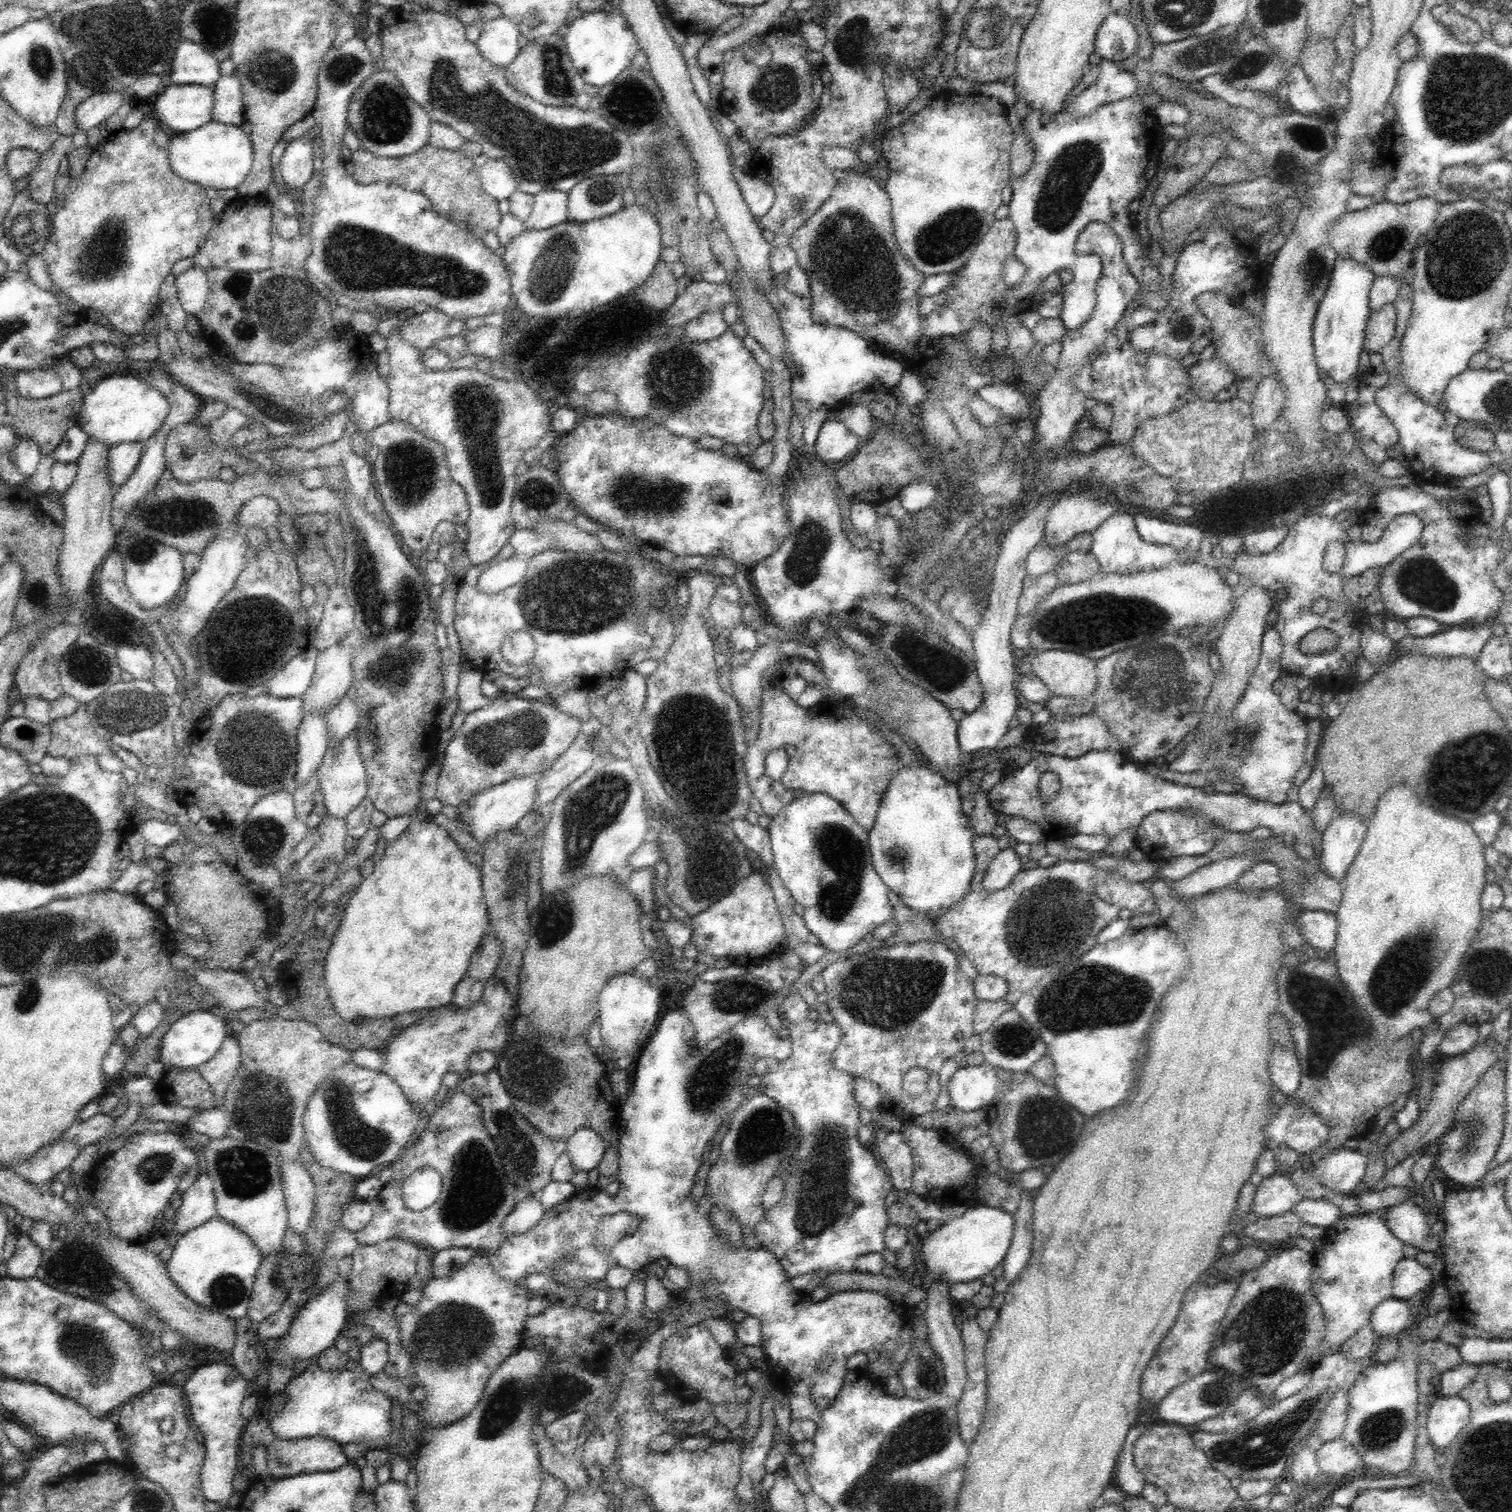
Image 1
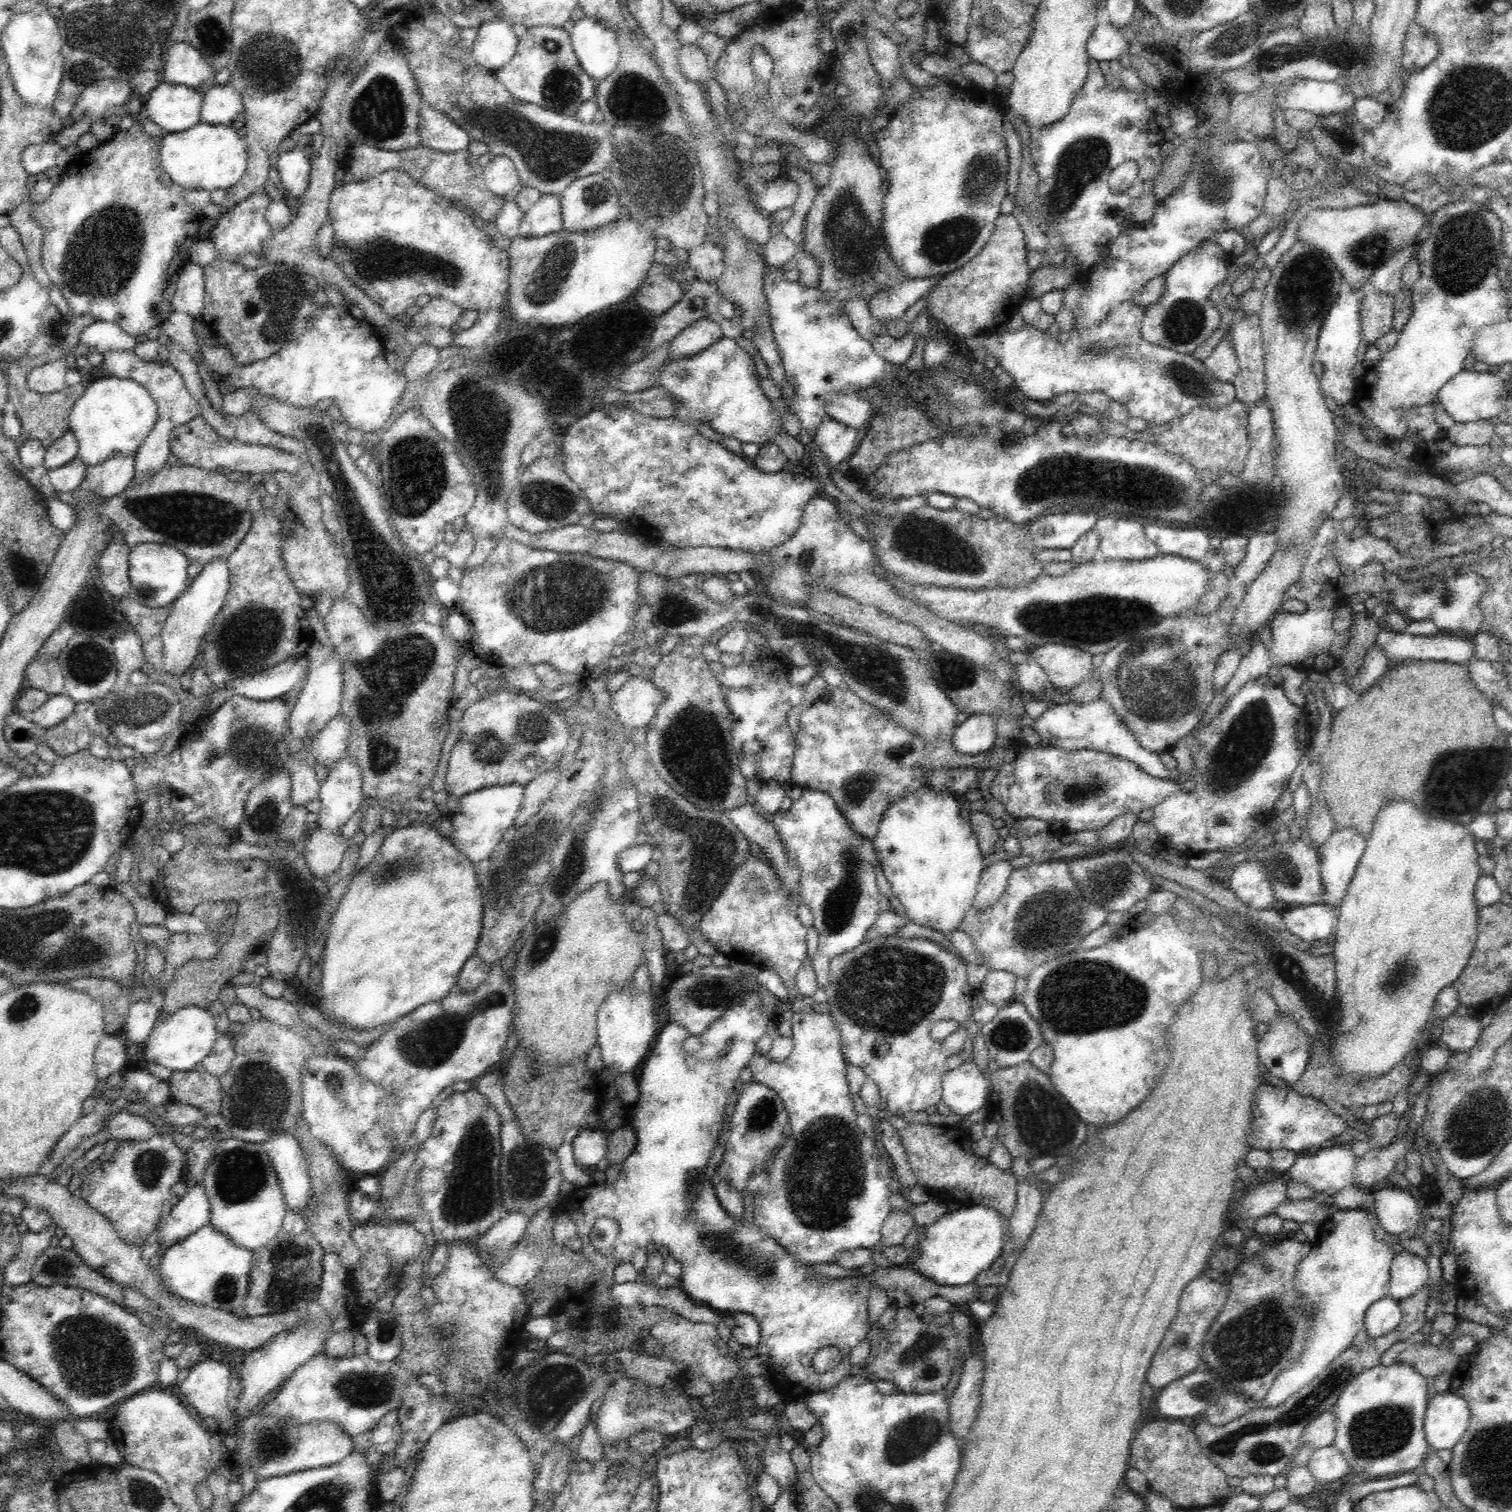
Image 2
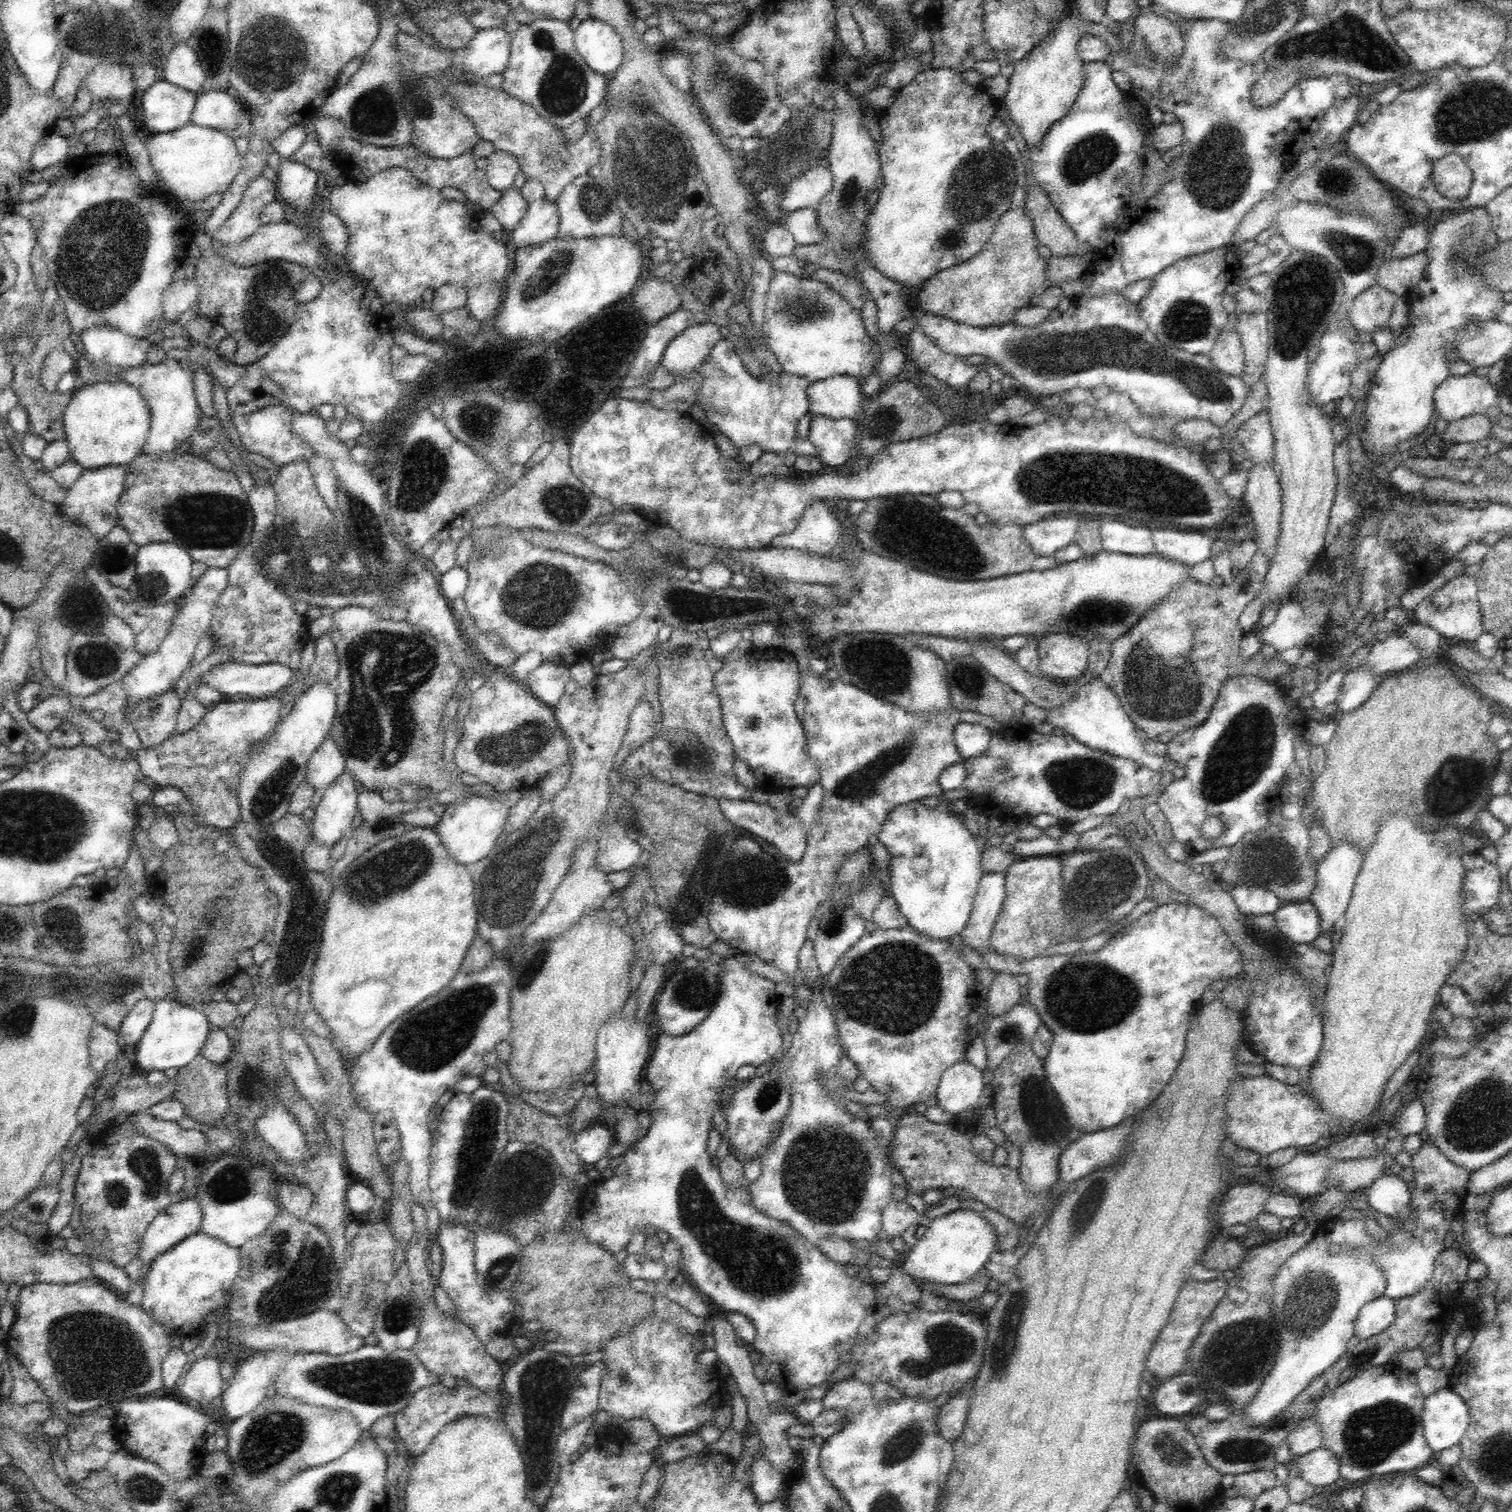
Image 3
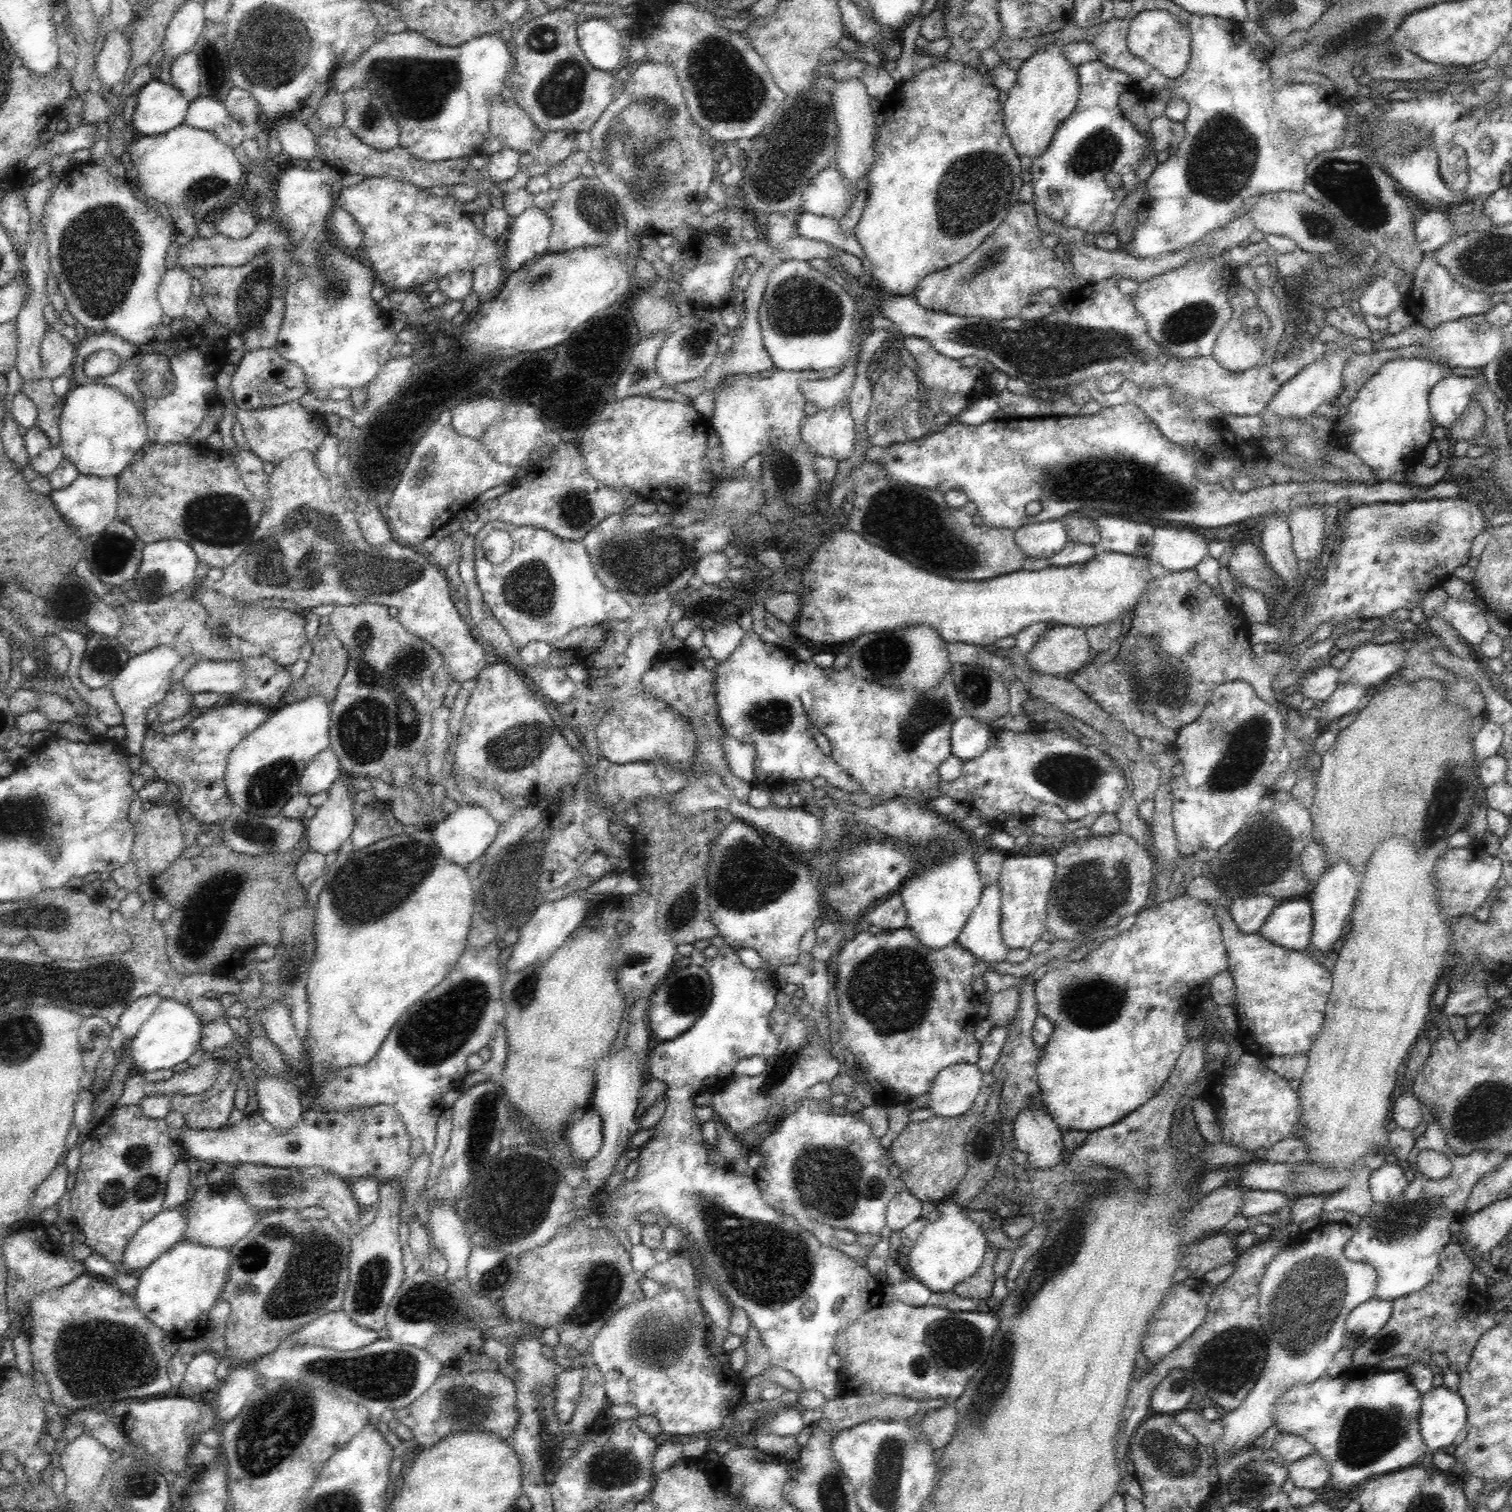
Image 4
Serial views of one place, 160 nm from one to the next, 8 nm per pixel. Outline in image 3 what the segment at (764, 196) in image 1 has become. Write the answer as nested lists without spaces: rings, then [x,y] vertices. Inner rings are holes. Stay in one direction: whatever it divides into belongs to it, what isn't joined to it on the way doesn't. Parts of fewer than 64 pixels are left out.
[[[812,166],[808,172],[801,172],[786,187],[781,198],[781,210],[788,214],[799,208],[817,210],[818,204],[833,187],[831,170],[826,166]]]

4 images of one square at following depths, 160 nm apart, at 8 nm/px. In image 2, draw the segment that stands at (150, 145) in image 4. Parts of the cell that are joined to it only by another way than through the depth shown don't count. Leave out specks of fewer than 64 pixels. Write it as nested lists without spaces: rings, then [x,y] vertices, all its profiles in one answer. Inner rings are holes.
[[[196,124],[184,132],[165,133],[160,139],[160,166],[171,178],[171,182],[189,190],[228,190],[236,184],[244,172],[248,153],[243,137],[238,135],[236,129],[222,124]]]

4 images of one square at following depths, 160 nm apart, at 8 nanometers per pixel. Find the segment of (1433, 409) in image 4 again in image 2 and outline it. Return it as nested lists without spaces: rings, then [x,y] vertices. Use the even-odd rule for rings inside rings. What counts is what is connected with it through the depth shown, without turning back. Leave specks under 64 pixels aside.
[[[1468,369],[1461,370],[1454,375],[1437,394],[1438,401],[1448,412],[1456,423],[1466,423],[1475,420],[1488,420],[1496,414],[1500,414],[1506,408],[1508,392],[1504,382],[1490,372],[1468,372]]]

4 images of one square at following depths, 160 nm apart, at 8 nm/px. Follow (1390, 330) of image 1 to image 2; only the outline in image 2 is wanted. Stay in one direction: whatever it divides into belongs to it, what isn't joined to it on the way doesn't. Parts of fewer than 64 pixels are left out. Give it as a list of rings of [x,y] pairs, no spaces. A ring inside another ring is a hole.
[[[1371,289],[1365,290],[1362,296],[1362,302],[1360,302],[1360,334],[1366,344],[1375,344],[1378,337],[1384,336],[1386,332],[1392,329],[1394,302],[1393,293],[1376,292]]]

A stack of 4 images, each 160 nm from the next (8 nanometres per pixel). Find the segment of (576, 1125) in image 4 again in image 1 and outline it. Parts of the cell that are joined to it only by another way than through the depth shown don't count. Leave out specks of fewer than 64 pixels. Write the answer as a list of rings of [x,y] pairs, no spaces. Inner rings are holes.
[[[582,1126],[567,1140],[565,1152],[577,1171],[589,1171],[596,1168],[602,1160],[606,1144],[595,1130]]]

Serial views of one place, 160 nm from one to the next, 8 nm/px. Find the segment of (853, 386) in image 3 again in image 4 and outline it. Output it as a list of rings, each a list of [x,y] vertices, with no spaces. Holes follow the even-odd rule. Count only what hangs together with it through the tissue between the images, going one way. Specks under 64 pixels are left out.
[[[850,358],[842,370],[832,378],[800,380],[798,388],[806,401],[820,409],[836,406],[849,397],[855,378],[855,366],[855,360]]]

